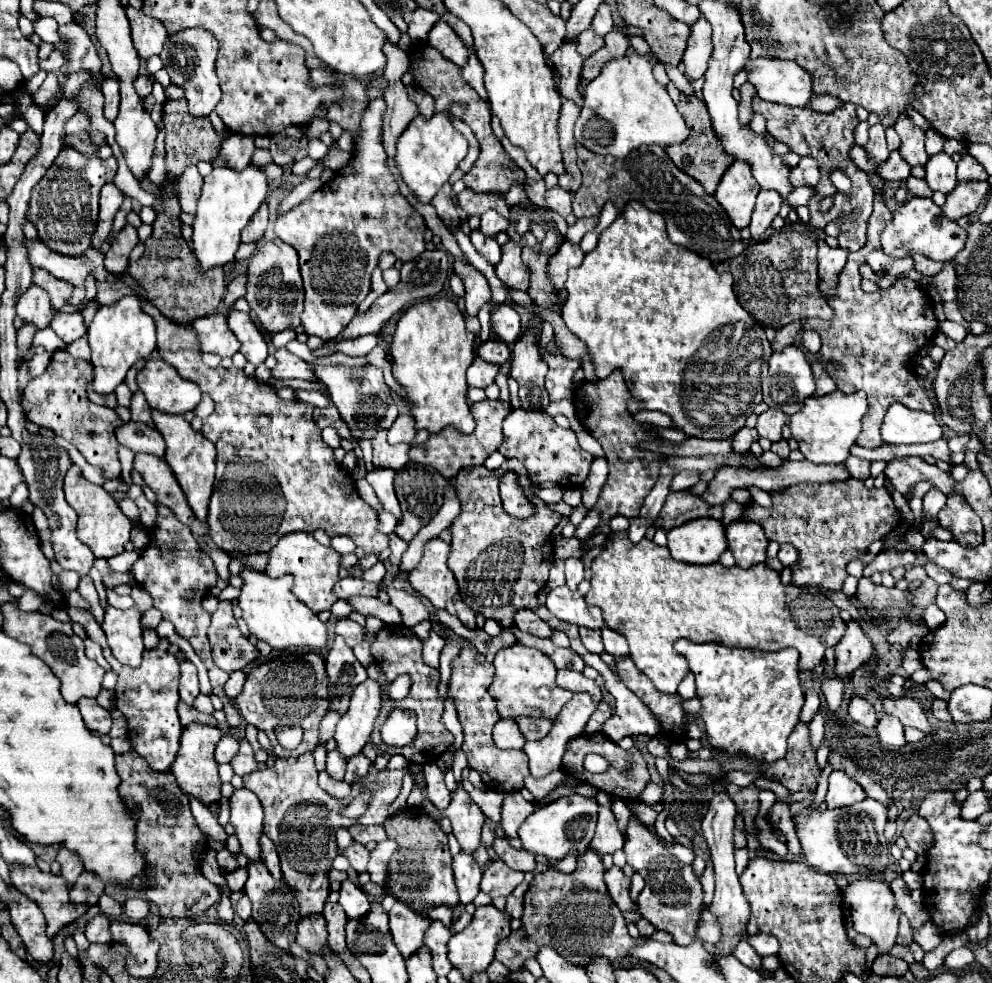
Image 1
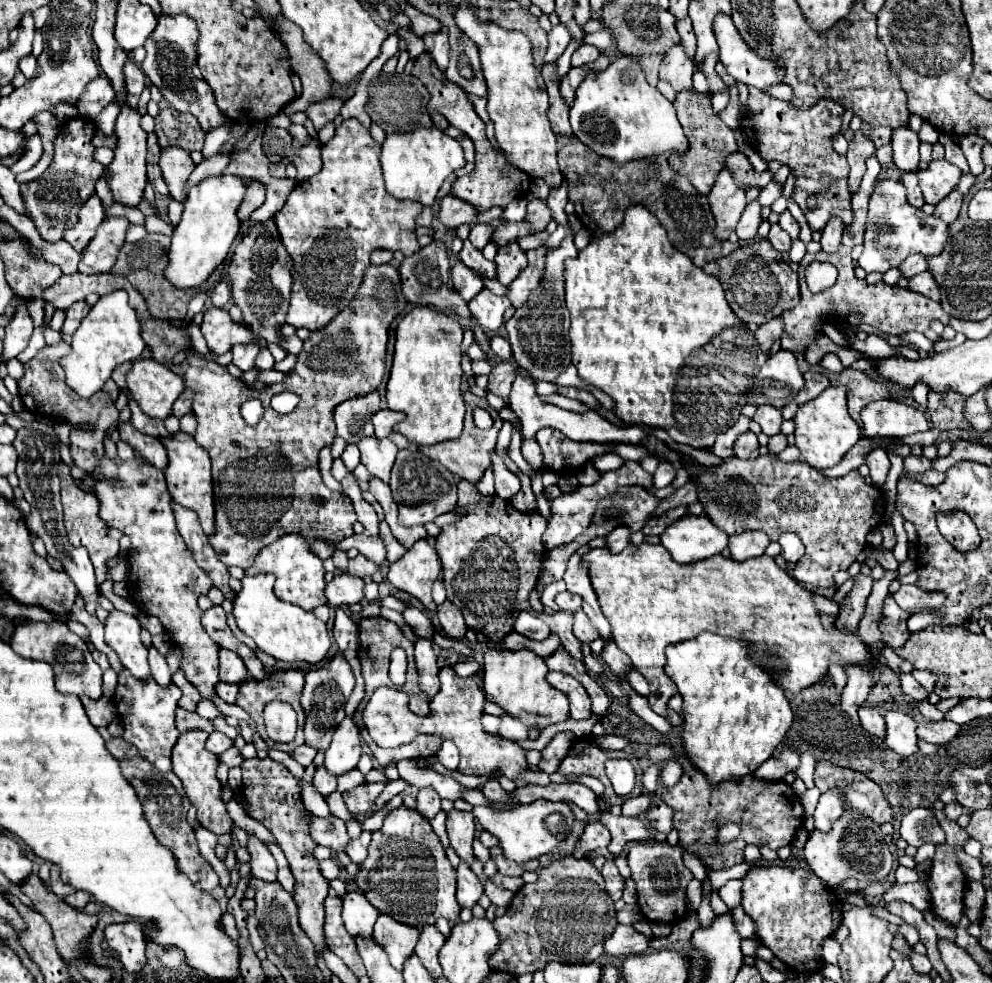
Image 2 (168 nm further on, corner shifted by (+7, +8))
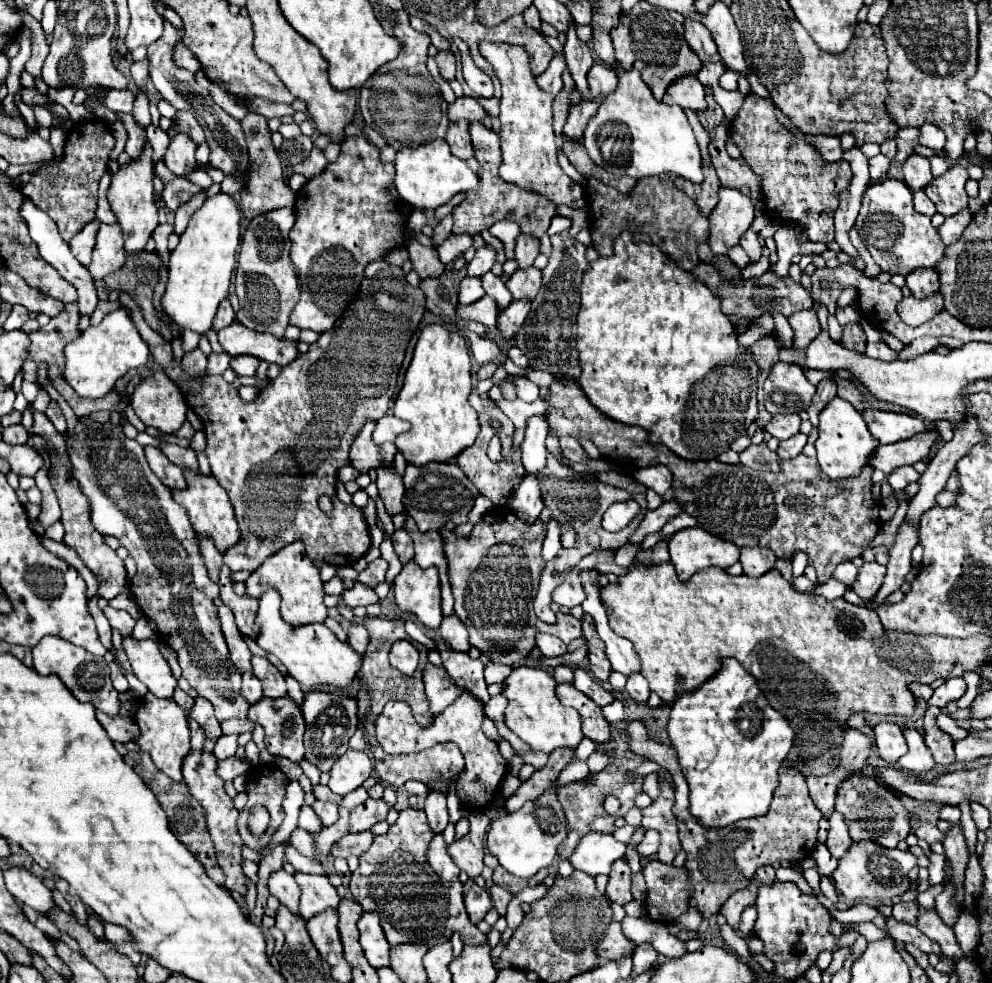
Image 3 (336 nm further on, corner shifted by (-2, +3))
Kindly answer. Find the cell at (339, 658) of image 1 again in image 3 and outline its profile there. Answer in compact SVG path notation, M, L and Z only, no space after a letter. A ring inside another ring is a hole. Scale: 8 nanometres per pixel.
M310 690L304 694L302 712L306 720L306 758L320 768L320 772L328 772L336 758L340 758L348 750L348 740L358 726L356 718L356 700L346 696L344 692L316 692Z

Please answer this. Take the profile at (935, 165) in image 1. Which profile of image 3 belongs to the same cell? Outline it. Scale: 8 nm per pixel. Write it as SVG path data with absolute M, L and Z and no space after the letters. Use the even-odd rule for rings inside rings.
M954 164L942 176L932 178L924 192L930 196L942 216L954 216L968 206L968 194L964 190L968 178L968 170L962 164Z

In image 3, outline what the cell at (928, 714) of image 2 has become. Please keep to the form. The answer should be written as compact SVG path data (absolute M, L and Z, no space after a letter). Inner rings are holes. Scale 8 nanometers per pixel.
M930 706L924 714L924 740L926 746L932 750L932 756L938 766L950 766L954 762L954 746L950 734L938 728L936 716L940 714L940 708Z

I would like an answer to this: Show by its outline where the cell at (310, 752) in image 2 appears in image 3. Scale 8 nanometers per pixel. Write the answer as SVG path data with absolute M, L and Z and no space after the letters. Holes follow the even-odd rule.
M304 758L304 760L300 760L298 764L300 764L300 768L304 770L304 774L310 778L310 782L312 784L318 784L318 778L320 778L321 774L320 770L318 770L318 766L314 766L314 764L312 764L312 762L308 762L306 758Z

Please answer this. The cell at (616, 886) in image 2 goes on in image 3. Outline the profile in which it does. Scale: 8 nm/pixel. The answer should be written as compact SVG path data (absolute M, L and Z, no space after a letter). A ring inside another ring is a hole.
M616 860L612 870L610 870L610 880L608 880L608 888L606 888L606 896L624 906L632 900L632 892L630 892L630 868L624 860Z

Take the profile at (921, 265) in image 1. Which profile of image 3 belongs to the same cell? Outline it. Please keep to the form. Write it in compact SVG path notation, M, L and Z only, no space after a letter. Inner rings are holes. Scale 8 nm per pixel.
M924 268L924 270L912 270L910 274L906 274L906 286L910 288L910 292L918 298L924 298L926 294L934 294L938 292L938 274L932 268Z

